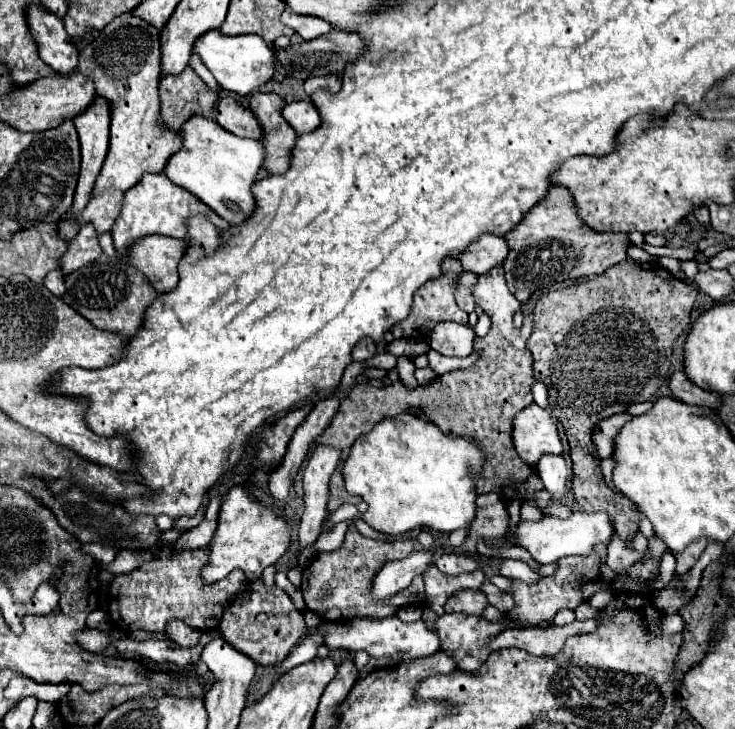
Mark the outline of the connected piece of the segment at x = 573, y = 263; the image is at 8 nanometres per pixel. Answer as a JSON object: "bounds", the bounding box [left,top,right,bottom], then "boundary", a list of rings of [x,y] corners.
{"bounds":[504,187,628,303],"boundary":[[[550,187],[544,201],[540,201],[530,213],[506,235],[510,253],[504,261],[508,287],[520,303],[542,289],[546,283],[568,281],[576,277],[602,275],[604,269],[626,259],[628,233],[598,233],[590,229],[574,207],[574,197],[566,187]]]}

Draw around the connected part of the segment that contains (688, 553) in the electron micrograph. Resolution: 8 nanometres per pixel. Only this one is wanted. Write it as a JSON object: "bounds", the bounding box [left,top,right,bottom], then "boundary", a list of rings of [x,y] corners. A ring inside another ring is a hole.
{"bounds":[676,539,706,575],"boundary":[[[700,539],[700,541],[694,541],[692,545],[688,545],[680,555],[676,555],[676,561],[678,561],[676,563],[676,573],[678,575],[686,573],[696,563],[696,559],[704,551],[704,547],[706,547],[706,539]]]}

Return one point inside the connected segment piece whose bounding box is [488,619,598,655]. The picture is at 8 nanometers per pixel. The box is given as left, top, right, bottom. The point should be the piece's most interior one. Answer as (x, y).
(538, 641)

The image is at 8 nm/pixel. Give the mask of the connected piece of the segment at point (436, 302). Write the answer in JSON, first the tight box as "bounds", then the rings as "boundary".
{"bounds":[392,259,468,341],"boundary":[[[446,259],[444,265],[442,265],[442,277],[434,279],[434,281],[428,281],[424,283],[416,293],[414,293],[414,303],[412,303],[412,309],[410,309],[410,315],[396,323],[392,327],[392,335],[396,339],[416,339],[416,341],[422,341],[426,339],[426,333],[430,333],[430,329],[434,327],[434,323],[438,321],[456,321],[456,323],[462,323],[466,325],[468,323],[468,313],[462,311],[458,305],[456,305],[456,299],[454,299],[454,293],[456,293],[456,283],[458,283],[458,277],[462,275],[462,265],[458,259]]]}

